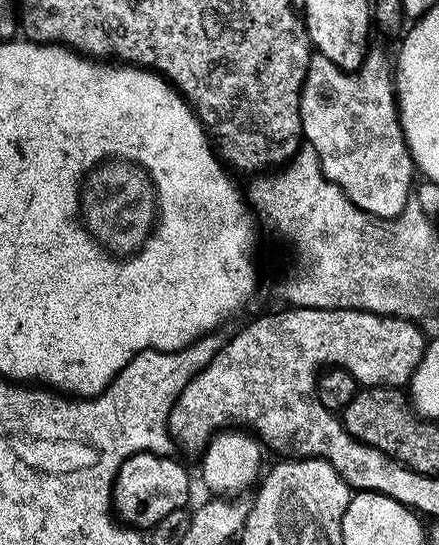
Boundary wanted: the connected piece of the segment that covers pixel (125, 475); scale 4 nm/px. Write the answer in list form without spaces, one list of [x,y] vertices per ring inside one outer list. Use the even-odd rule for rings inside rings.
[[[137,454],[128,460],[118,469],[118,475],[114,481],[114,492],[112,495],[112,509],[125,525],[135,528],[149,528],[155,526],[168,512],[181,510],[187,505],[190,498],[190,478],[186,470],[178,462],[173,462],[173,457],[160,454]]]

